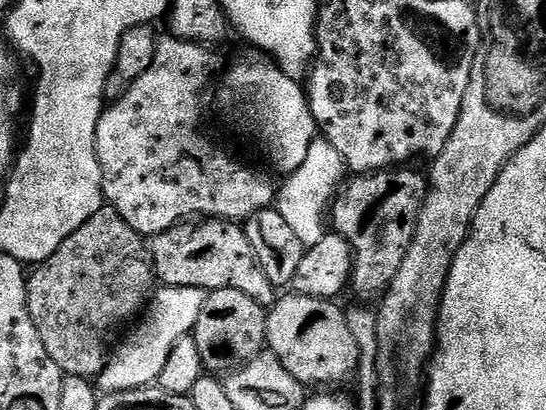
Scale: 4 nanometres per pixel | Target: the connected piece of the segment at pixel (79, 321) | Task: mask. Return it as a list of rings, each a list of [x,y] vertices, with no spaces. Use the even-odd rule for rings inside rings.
[[[105,204],[33,270],[36,271],[27,275],[28,311],[34,328],[38,328],[38,336],[42,336],[42,344],[46,344],[46,352],[50,352],[50,360],[54,360],[66,376],[99,379],[110,357],[108,341],[112,333],[123,322],[131,323],[145,309],[154,290],[152,251],[145,235],[134,232],[115,208]]]

